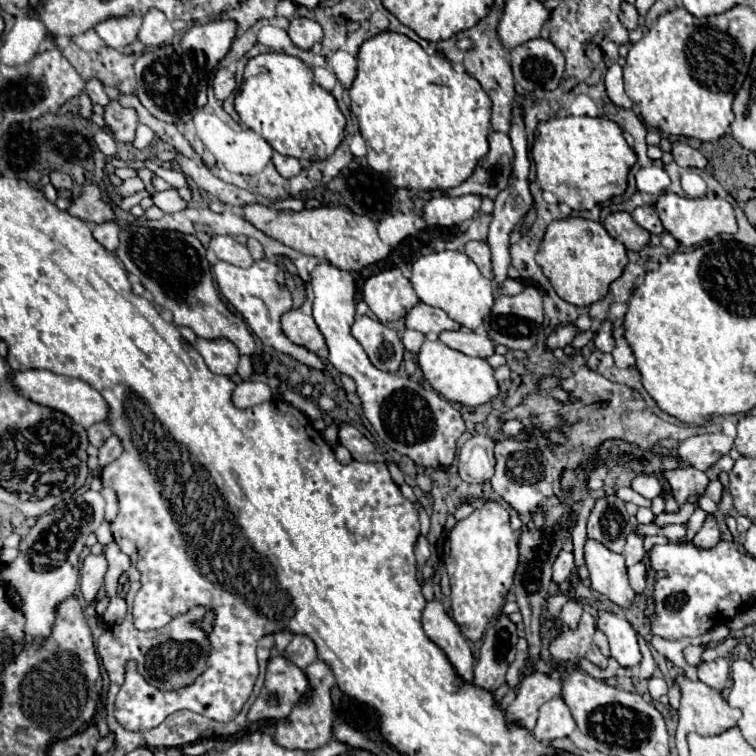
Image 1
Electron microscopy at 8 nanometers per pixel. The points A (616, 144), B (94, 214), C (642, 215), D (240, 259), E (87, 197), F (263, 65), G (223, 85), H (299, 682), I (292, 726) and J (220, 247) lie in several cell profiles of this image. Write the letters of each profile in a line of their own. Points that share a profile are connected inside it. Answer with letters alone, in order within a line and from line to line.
A
B E
C
D J
F
G
H
I

